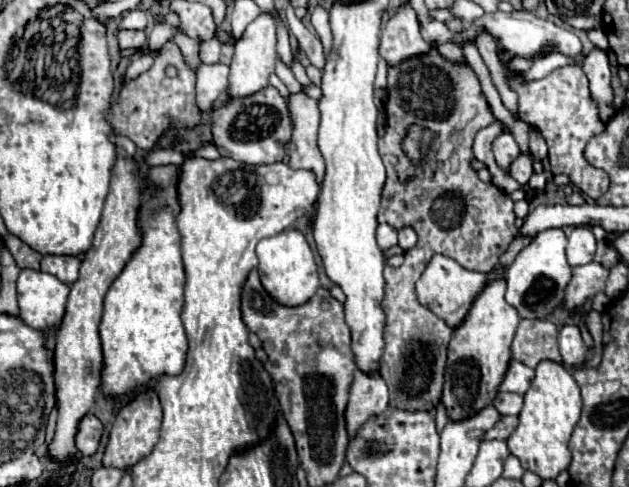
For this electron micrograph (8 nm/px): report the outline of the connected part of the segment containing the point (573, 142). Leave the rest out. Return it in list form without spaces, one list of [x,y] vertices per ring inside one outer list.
[[[568,65],[568,67],[554,69],[542,81],[532,81],[522,85],[518,83],[518,79],[510,79],[510,85],[518,93],[520,119],[536,125],[548,143],[548,159],[550,159],[552,173],[570,175],[572,183],[592,199],[604,195],[608,191],[608,175],[602,169],[588,165],[588,159],[584,157],[584,149],[588,141],[604,133],[606,129],[606,125],[598,119],[598,109],[592,103],[588,91],[588,79],[584,71],[576,65]]]

